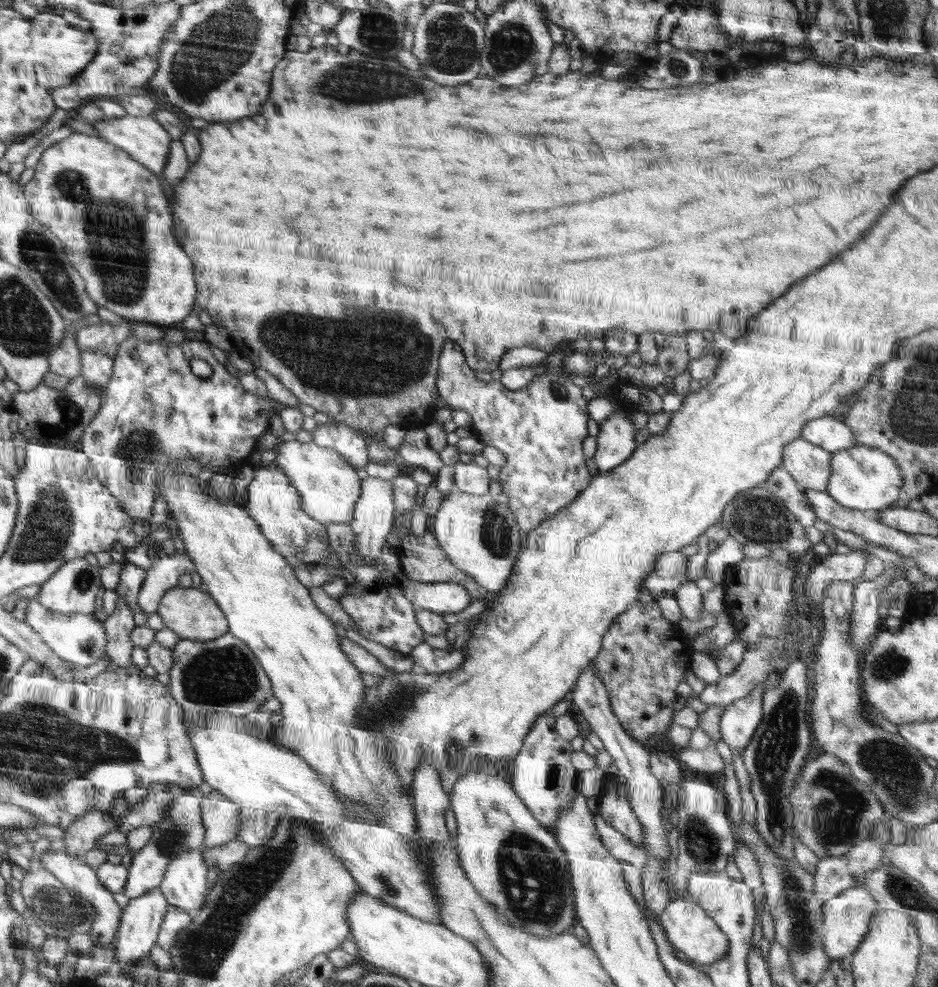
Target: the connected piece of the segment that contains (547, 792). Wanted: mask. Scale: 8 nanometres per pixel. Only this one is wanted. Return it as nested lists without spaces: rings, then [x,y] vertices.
[[[551,710],[543,712],[524,737],[522,748],[512,758],[512,786],[514,792],[548,830],[554,831],[554,825],[562,811],[565,811],[573,798],[580,793],[581,773],[571,764],[572,745],[562,738],[555,729],[556,717]]]

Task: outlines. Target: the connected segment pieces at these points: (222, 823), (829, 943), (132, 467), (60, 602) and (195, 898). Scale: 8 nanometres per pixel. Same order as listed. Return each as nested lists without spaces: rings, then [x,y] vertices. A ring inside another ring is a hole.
[[[217,791],[206,794],[201,800],[201,815],[205,828],[202,848],[217,847],[235,839],[241,809]]]
[[[862,885],[847,888],[838,896],[825,901],[823,907],[823,947],[831,961],[850,958],[850,955],[860,946],[869,931],[871,918],[876,910],[879,910],[876,899]]]
[[[128,336],[124,339],[118,347],[114,360],[114,374],[111,376],[110,382],[105,386],[102,392],[102,404],[96,413],[96,416],[90,421],[90,424],[84,429],[82,436],[80,437],[80,448],[90,457],[91,463],[94,465],[95,477],[102,483],[102,485],[108,488],[108,491],[116,500],[120,502],[123,509],[126,510],[128,516],[132,519],[138,519],[142,522],[148,522],[152,517],[153,504],[156,500],[156,478],[159,476],[159,472],[167,466],[173,466],[170,462],[182,462],[182,460],[196,460],[202,464],[202,468],[212,468],[213,474],[226,474],[231,470],[237,470],[237,474],[240,472],[242,465],[249,461],[251,454],[256,451],[258,441],[260,437],[269,431],[270,420],[275,418],[275,414],[281,412],[281,408],[272,401],[270,394],[268,397],[257,397],[252,393],[246,392],[239,379],[234,378],[225,365],[220,363],[212,351],[209,349],[210,344],[200,341],[185,340],[182,343],[176,345],[176,343],[166,344],[163,339],[161,340],[142,340],[138,336]],[[192,358],[202,358],[206,360],[212,367],[212,375],[209,378],[199,378],[194,375],[190,369],[190,361]]]
[[[85,559],[65,563],[46,583],[35,599],[49,610],[62,614],[95,612],[96,594],[100,592],[100,568]]]
[[[200,849],[175,856],[159,884],[170,905],[195,913],[203,906],[207,894],[208,871]]]

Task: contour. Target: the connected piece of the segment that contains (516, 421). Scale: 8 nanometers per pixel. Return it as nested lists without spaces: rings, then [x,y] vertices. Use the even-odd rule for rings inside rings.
[[[445,340],[442,352],[439,356],[439,369],[437,370],[437,393],[443,402],[446,402],[450,409],[459,408],[460,410],[465,410],[470,414],[473,420],[472,431],[478,438],[488,446],[494,446],[498,448],[506,457],[506,463],[501,466],[501,471],[499,474],[498,482],[502,488],[502,493],[508,497],[508,510],[514,514],[514,520],[516,520],[516,526],[518,526],[521,533],[531,533],[534,528],[537,528],[544,520],[550,520],[554,517],[560,510],[566,510],[570,503],[572,503],[576,498],[583,493],[583,491],[590,485],[592,481],[592,475],[588,472],[588,467],[586,467],[585,459],[586,457],[582,453],[582,442],[588,436],[588,413],[587,413],[587,402],[586,397],[582,397],[582,389],[577,385],[574,385],[572,381],[565,377],[564,375],[558,373],[544,373],[542,376],[536,378],[532,381],[526,388],[521,388],[520,390],[513,391],[507,389],[499,381],[489,381],[484,382],[476,377],[478,371],[471,369],[467,363],[463,348],[459,342],[454,340]]]

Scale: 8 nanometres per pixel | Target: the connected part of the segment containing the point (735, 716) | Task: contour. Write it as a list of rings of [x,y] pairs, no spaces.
[[[773,670],[769,677],[753,691],[724,707],[719,722],[719,731],[722,742],[728,744],[732,752],[741,752],[750,742],[754,731],[760,725],[763,717],[762,695],[766,689],[775,687],[784,670]]]

